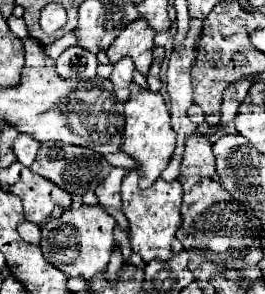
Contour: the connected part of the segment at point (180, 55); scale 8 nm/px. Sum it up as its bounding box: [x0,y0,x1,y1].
[161,19,203,181]

